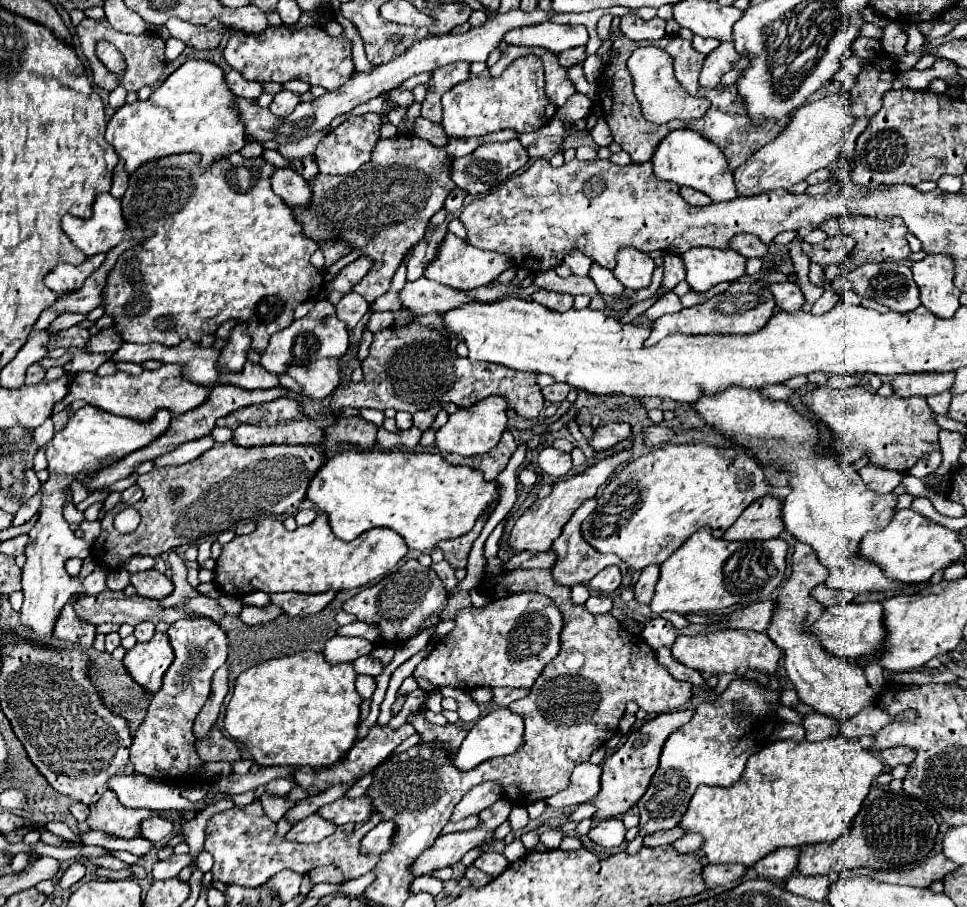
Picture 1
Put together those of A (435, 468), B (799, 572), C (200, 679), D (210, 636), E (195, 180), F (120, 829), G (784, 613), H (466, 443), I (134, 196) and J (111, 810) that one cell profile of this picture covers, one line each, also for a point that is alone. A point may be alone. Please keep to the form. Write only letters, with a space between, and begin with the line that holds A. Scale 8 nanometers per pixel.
A
B G
C D
E I
F J
H

